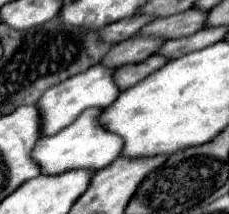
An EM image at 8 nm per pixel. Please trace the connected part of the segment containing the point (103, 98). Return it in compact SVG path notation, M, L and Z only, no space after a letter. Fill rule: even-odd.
M95 64L93 68L89 68L77 76L71 76L69 80L49 88L49 92L45 92L41 96L41 100L37 102L41 118L43 118L41 120L43 136L53 136L59 130L67 128L87 108L107 108L109 104L113 104L113 100L117 100L117 96L121 94L119 86L115 84L115 70L117 68L109 68L105 64Z

